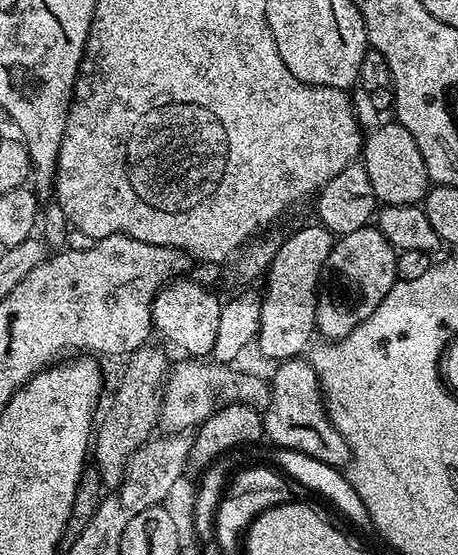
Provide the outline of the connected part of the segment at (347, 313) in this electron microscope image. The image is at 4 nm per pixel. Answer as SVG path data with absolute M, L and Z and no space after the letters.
M375 226L354 230L333 243L326 268L336 275L340 289L335 292L324 286L316 294L316 332L324 335L321 337L339 338L374 314L378 302L396 285L396 254L396 249Z

